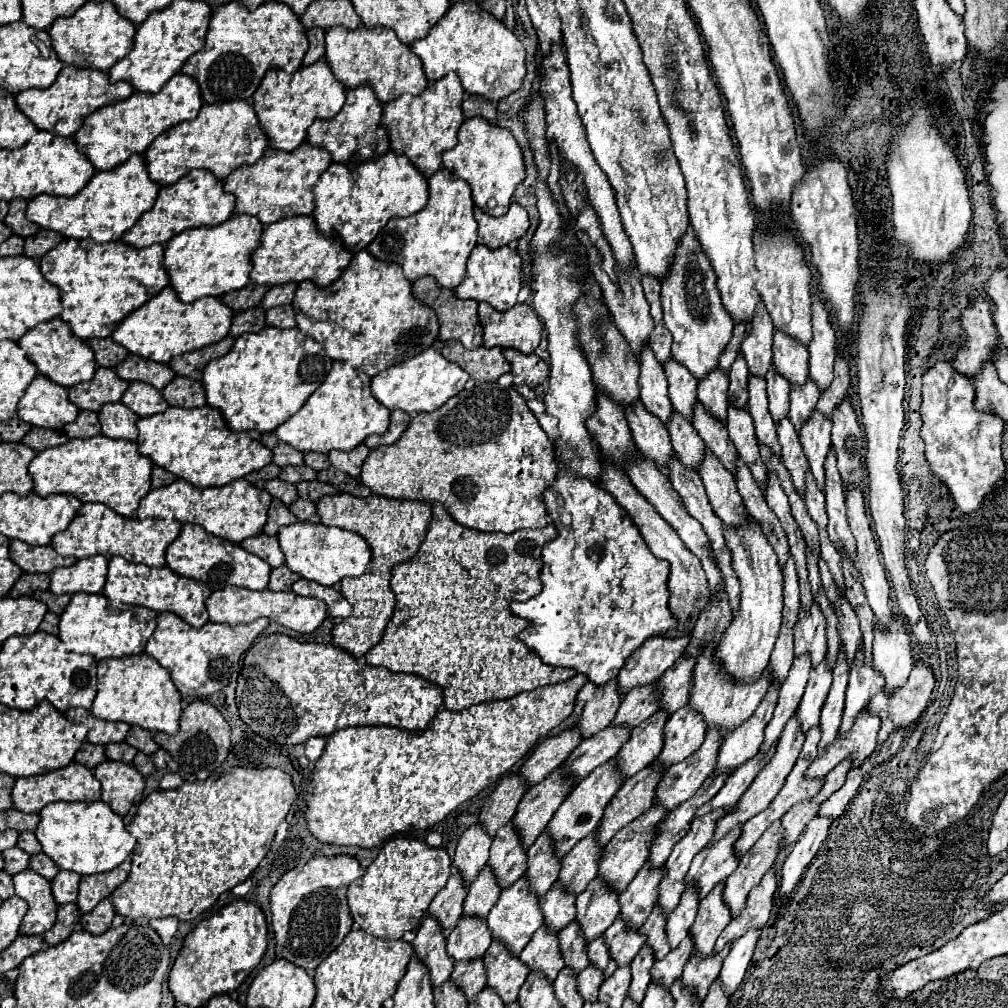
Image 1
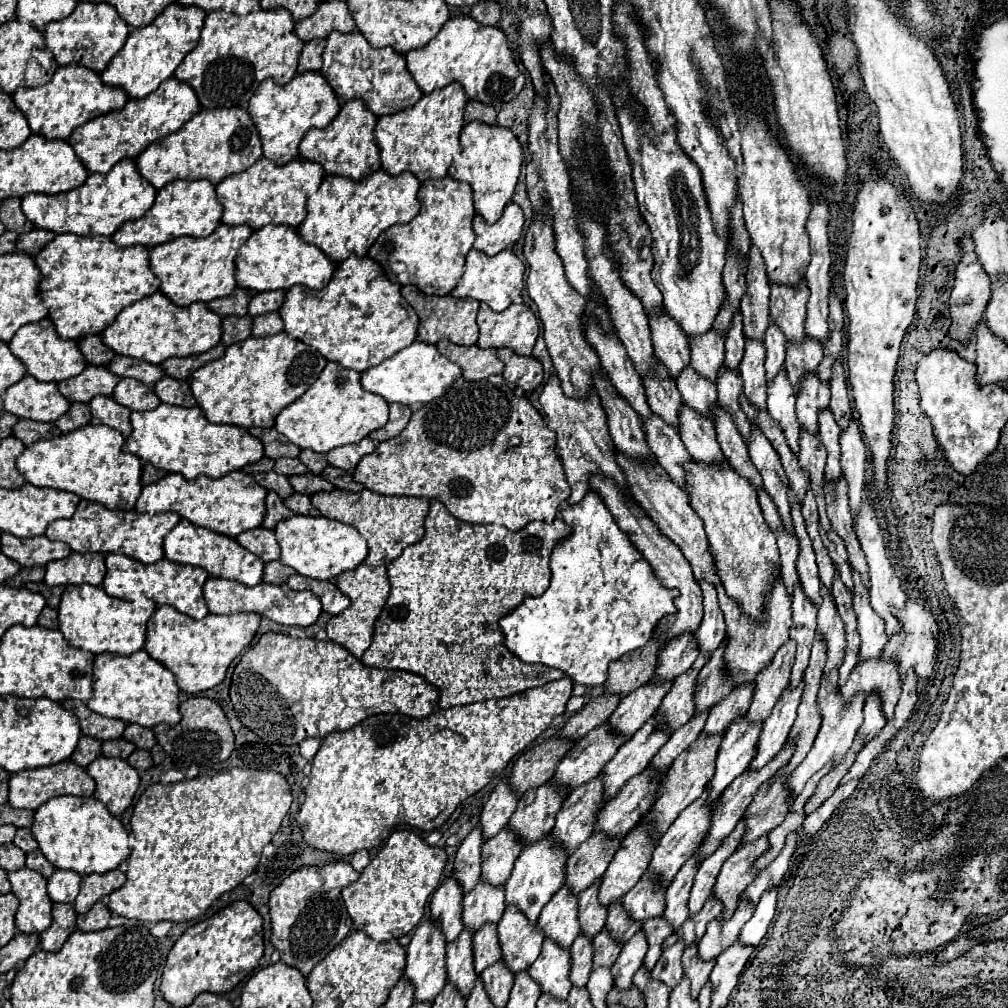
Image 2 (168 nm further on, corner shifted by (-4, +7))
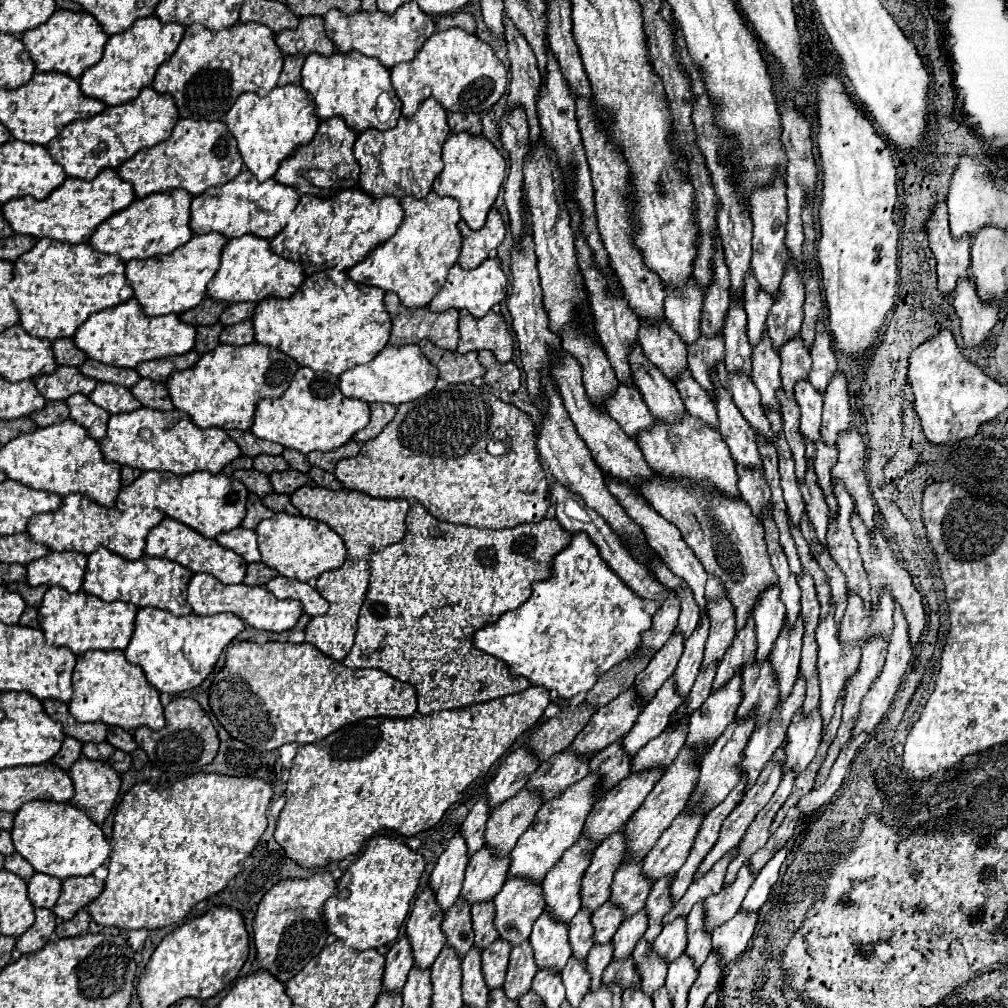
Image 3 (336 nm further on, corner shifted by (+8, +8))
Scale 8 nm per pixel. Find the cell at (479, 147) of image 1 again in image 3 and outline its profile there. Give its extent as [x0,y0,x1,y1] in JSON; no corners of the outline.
[434,134,506,230]

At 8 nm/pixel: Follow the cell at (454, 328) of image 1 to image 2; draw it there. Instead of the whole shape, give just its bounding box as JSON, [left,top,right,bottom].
[402,285,480,345]

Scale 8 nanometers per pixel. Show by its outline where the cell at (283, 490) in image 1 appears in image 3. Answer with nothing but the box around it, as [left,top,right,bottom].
[234,470,272,498]

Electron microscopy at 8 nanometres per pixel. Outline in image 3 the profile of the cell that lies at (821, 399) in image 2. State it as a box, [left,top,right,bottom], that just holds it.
[780,336,810,396]

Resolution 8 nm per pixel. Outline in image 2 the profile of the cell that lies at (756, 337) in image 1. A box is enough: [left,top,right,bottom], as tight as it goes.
[740,245,770,341]

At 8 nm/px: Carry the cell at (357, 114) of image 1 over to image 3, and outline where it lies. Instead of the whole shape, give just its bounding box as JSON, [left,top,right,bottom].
[274,116,358,196]

